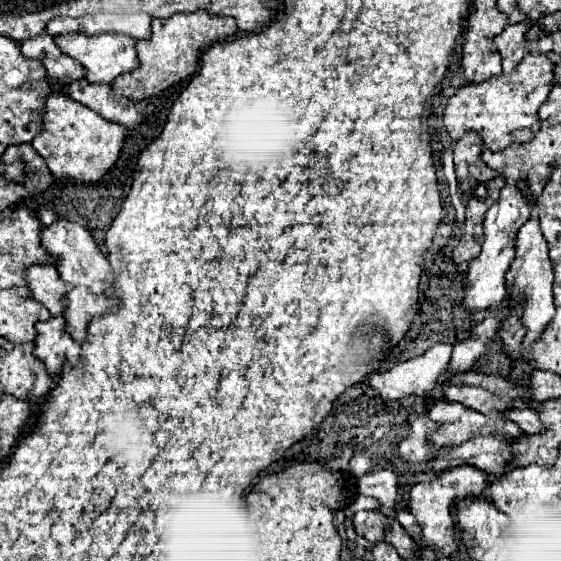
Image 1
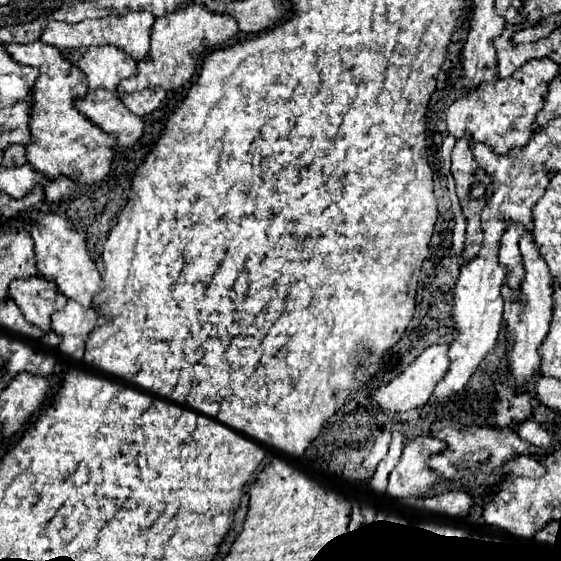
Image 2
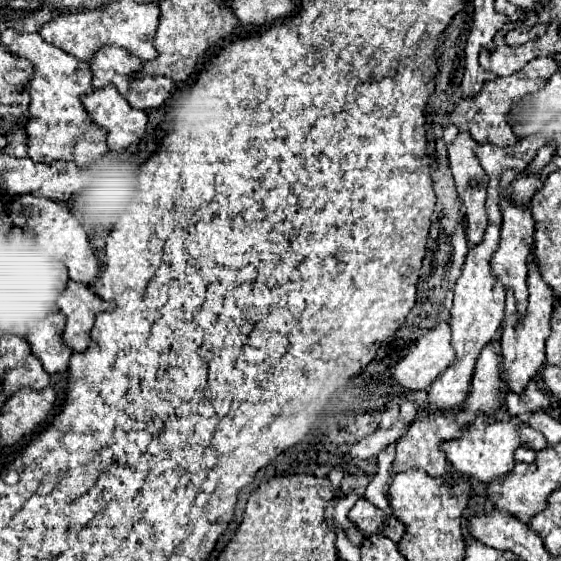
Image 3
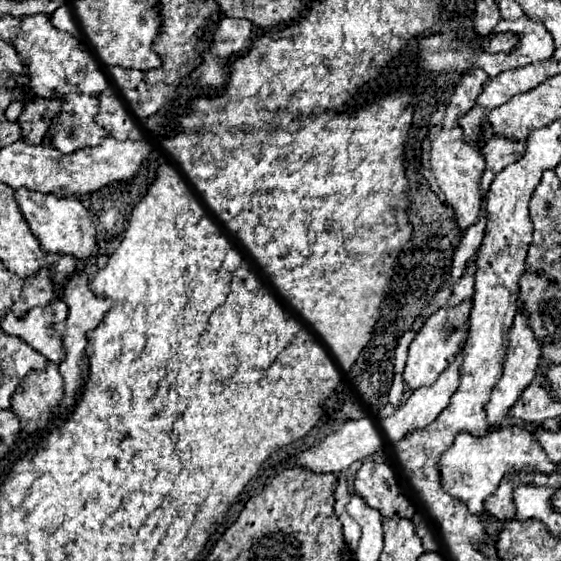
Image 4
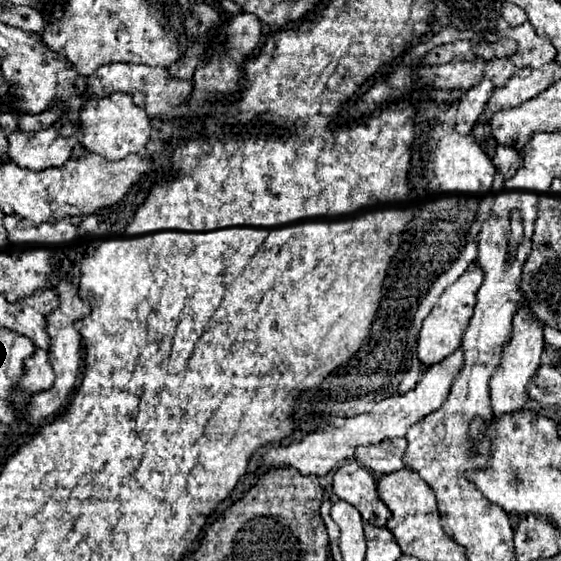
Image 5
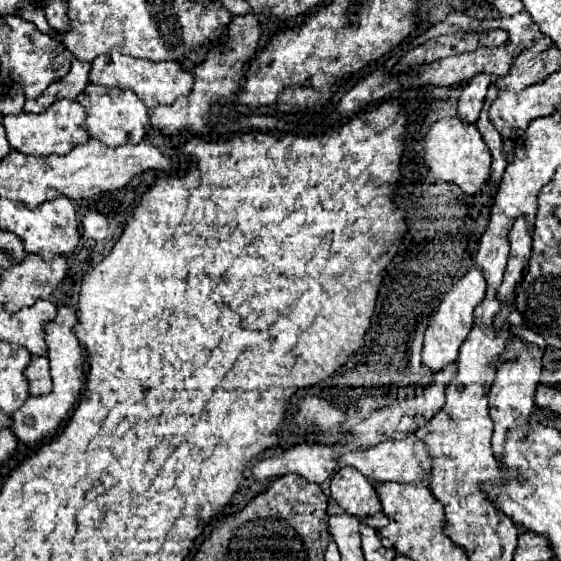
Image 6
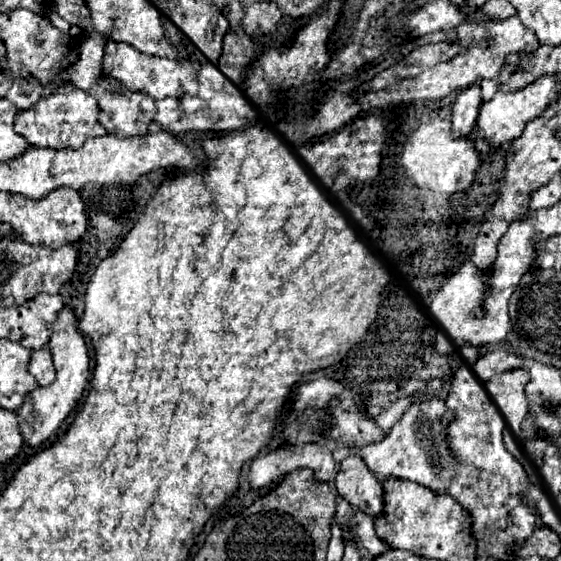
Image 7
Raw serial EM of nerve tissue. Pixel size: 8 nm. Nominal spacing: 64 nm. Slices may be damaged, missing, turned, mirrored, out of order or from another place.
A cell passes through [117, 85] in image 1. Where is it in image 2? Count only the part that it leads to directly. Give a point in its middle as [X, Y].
[178, 39]

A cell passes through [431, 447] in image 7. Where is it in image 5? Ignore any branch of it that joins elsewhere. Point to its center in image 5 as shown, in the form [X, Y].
[387, 457]

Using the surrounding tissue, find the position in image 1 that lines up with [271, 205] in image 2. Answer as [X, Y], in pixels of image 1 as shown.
[273, 198]

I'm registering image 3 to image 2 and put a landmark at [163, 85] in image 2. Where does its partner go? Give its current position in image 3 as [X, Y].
[165, 79]

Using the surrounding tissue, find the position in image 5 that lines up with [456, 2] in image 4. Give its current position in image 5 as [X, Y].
[461, 6]

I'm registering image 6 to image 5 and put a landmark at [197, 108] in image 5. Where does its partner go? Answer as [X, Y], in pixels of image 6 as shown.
[197, 103]

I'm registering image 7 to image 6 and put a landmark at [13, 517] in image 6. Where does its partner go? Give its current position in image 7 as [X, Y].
[15, 515]

